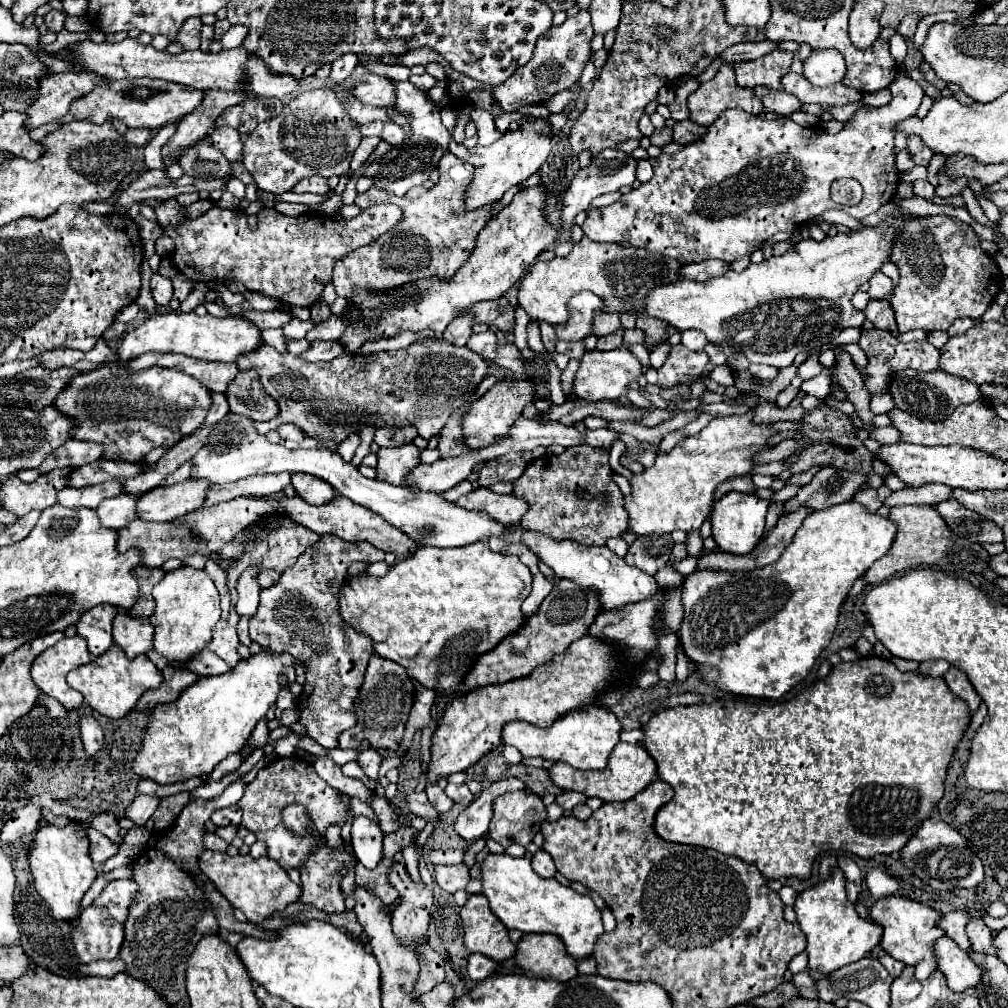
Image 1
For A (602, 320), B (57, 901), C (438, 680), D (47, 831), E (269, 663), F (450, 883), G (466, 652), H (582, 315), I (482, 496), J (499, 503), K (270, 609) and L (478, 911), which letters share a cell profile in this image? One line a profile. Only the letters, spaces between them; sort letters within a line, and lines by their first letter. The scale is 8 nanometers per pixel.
A
B D
C G
E
F
H
I J
K
L

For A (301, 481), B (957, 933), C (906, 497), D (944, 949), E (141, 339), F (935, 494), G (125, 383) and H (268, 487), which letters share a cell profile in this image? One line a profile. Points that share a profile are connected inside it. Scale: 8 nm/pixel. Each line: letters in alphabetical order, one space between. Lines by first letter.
A
B
C F
D
E
G
H

